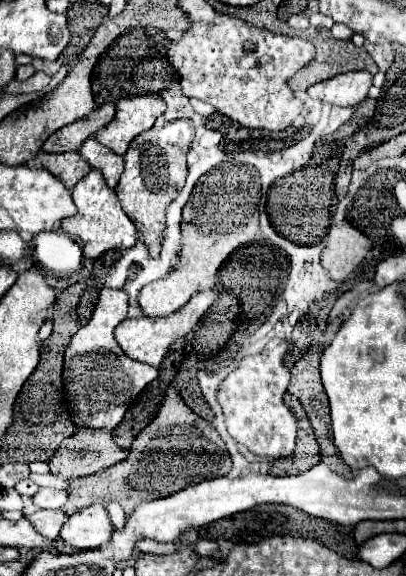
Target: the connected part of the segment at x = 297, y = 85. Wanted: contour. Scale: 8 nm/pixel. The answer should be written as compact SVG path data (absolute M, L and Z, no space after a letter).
M309 29L309 31L303 31L301 35L317 45L317 57L309 67L299 71L289 81L293 91L307 91L309 85L315 85L319 81L331 79L347 71L367 69L373 75L379 71L365 47L357 47L351 41L335 39L327 29L319 29L319 31Z

